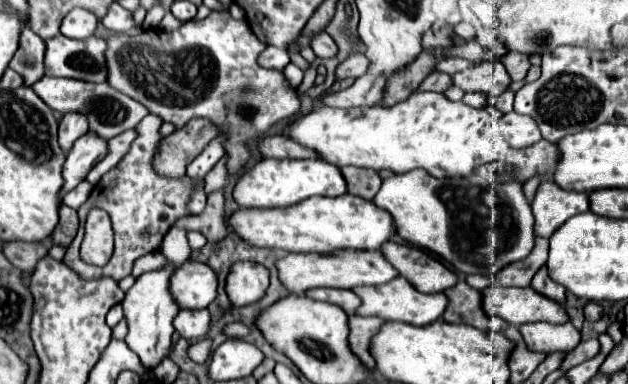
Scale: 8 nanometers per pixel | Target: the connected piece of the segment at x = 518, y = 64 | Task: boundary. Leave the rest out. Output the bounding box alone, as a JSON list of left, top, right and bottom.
[502,52,530,82]

